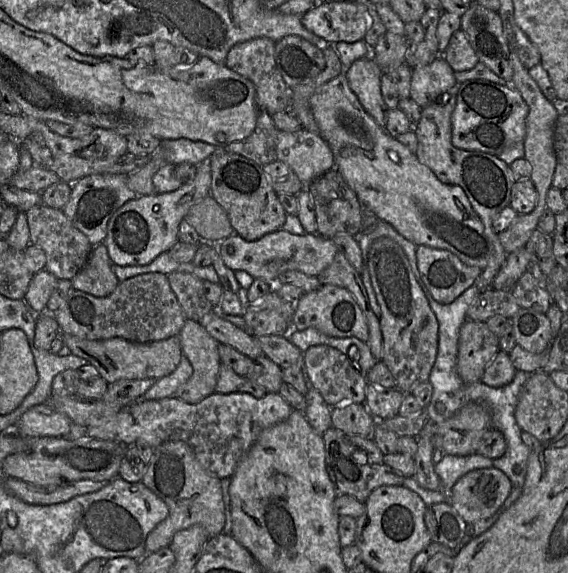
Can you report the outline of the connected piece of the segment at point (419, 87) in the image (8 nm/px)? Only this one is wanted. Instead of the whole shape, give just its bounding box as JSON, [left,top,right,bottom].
[410,55,457,108]

